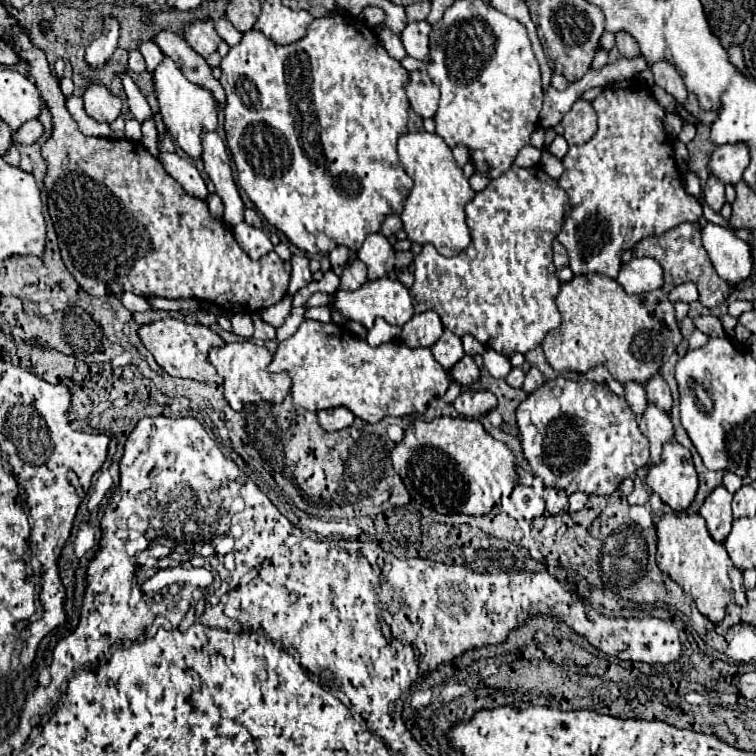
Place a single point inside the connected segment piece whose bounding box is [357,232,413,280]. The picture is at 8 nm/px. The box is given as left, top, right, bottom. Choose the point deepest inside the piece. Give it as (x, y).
(376, 252)

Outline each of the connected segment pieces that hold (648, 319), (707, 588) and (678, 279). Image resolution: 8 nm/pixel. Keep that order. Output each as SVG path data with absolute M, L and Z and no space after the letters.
M599 272L573 276L567 284L561 284L557 308L563 318L561 326L551 330L541 342L545 358L555 370L587 372L603 364L621 384L629 380L643 384L659 372L661 364L683 340L673 304L663 290L641 296L627 294L617 280Z
M663 514L657 522L657 536L657 566L693 596L699 612L711 622L723 620L727 604L747 602L741 570L733 566L725 546L711 538L701 514Z
M693 222L693 224L679 224L659 236L647 236L643 238L639 244L635 244L633 248L633 256L649 256L649 258L655 258L663 272L665 272L665 282L671 282L671 284L683 284L683 282L693 282L697 284L699 288L699 302L707 308L715 308L719 306L731 292L733 288L729 288L729 284L725 280L719 278L719 274L715 272L703 244L701 244L701 230L699 230L699 224Z

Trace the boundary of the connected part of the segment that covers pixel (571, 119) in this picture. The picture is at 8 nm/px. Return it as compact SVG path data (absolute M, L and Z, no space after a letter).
M577 100L573 108L563 116L561 124L565 128L563 138L567 140L569 146L585 144L587 140L593 138L597 130L597 114L589 102Z

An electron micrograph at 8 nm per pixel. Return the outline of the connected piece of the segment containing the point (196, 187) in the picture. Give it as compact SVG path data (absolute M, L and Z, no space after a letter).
M159 150L159 162L185 188L187 194L191 194L195 198L201 198L201 200L205 200L209 196L205 180L201 178L199 170L197 170L190 160L185 160L185 158L181 158L177 154L171 154L171 152Z

